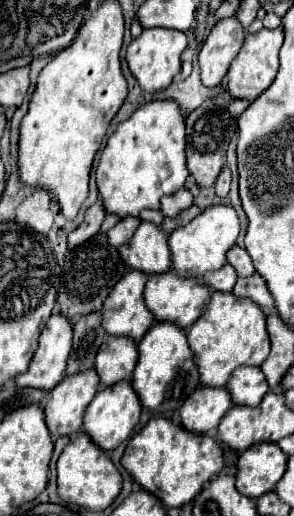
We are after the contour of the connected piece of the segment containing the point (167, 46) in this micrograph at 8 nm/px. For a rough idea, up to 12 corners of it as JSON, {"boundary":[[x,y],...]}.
{"boundary":[[144,29],[126,63],[146,93],[180,73],[188,35]]}

